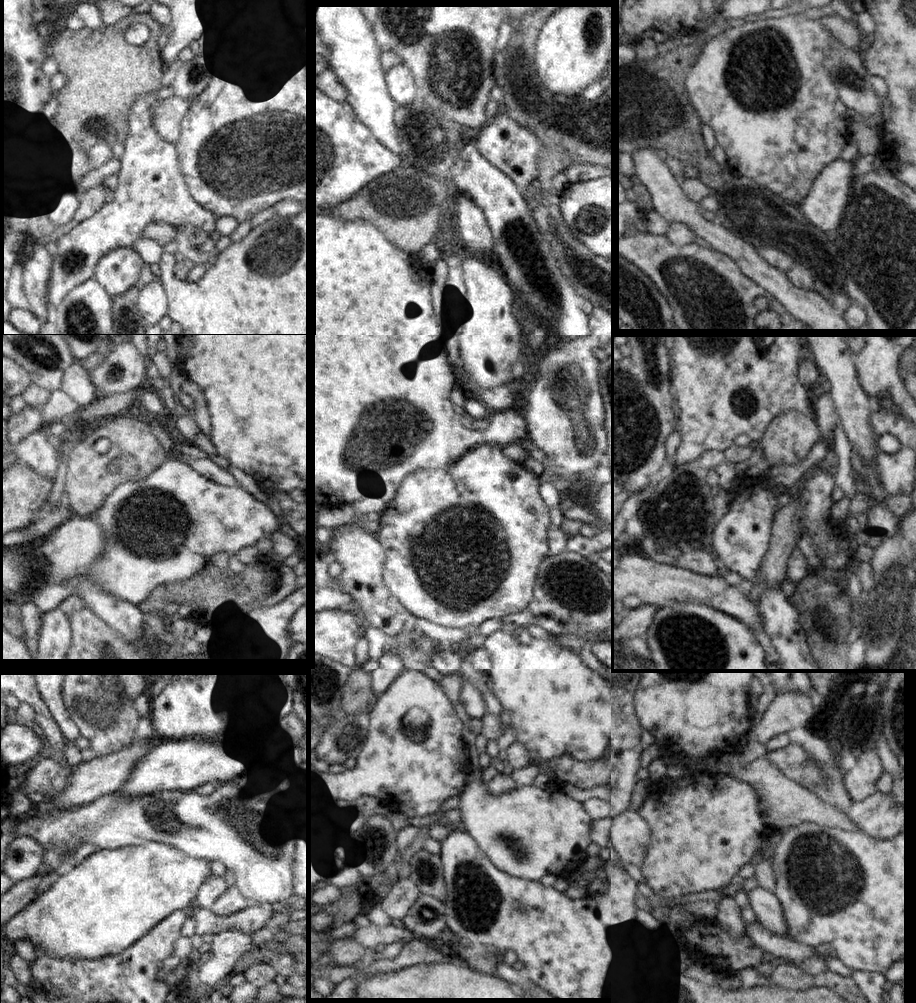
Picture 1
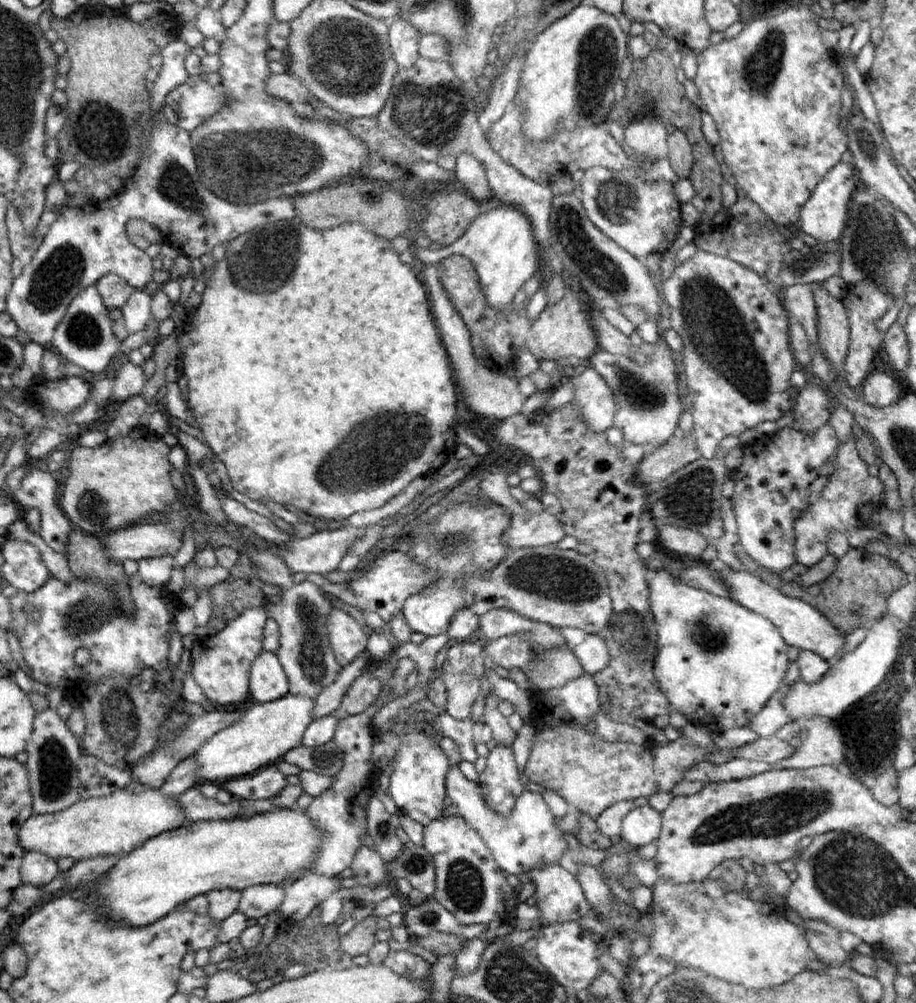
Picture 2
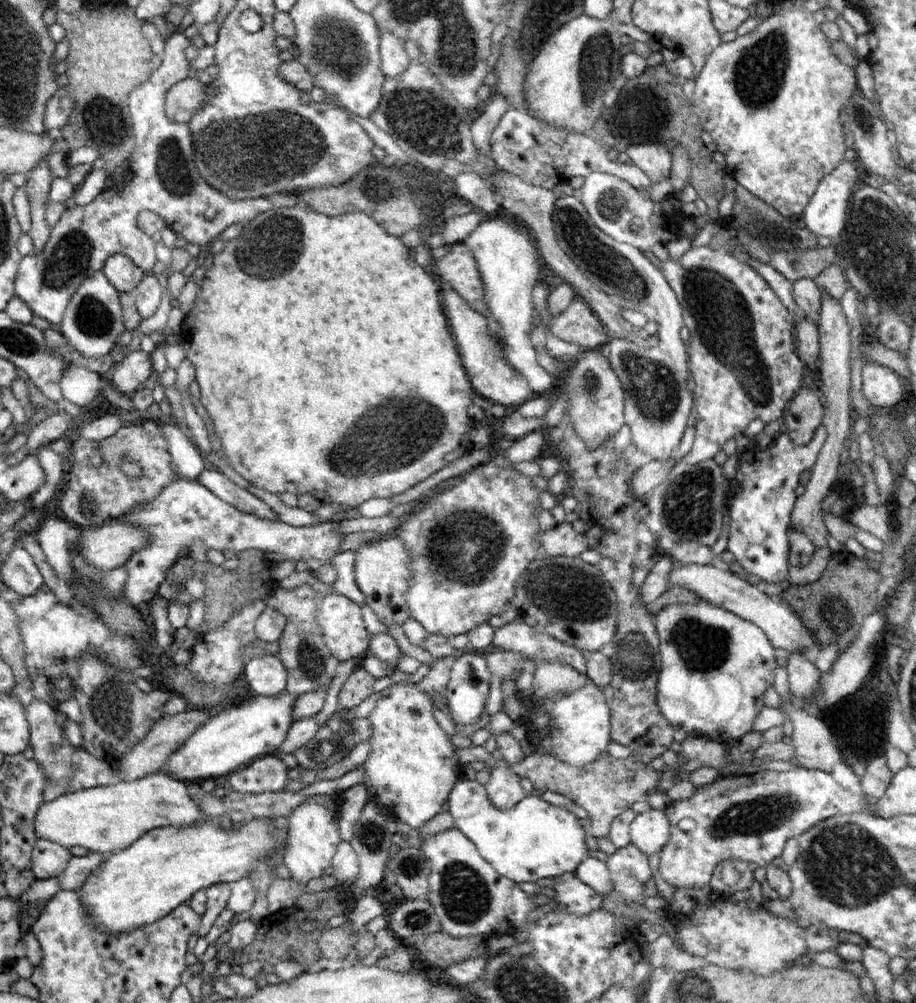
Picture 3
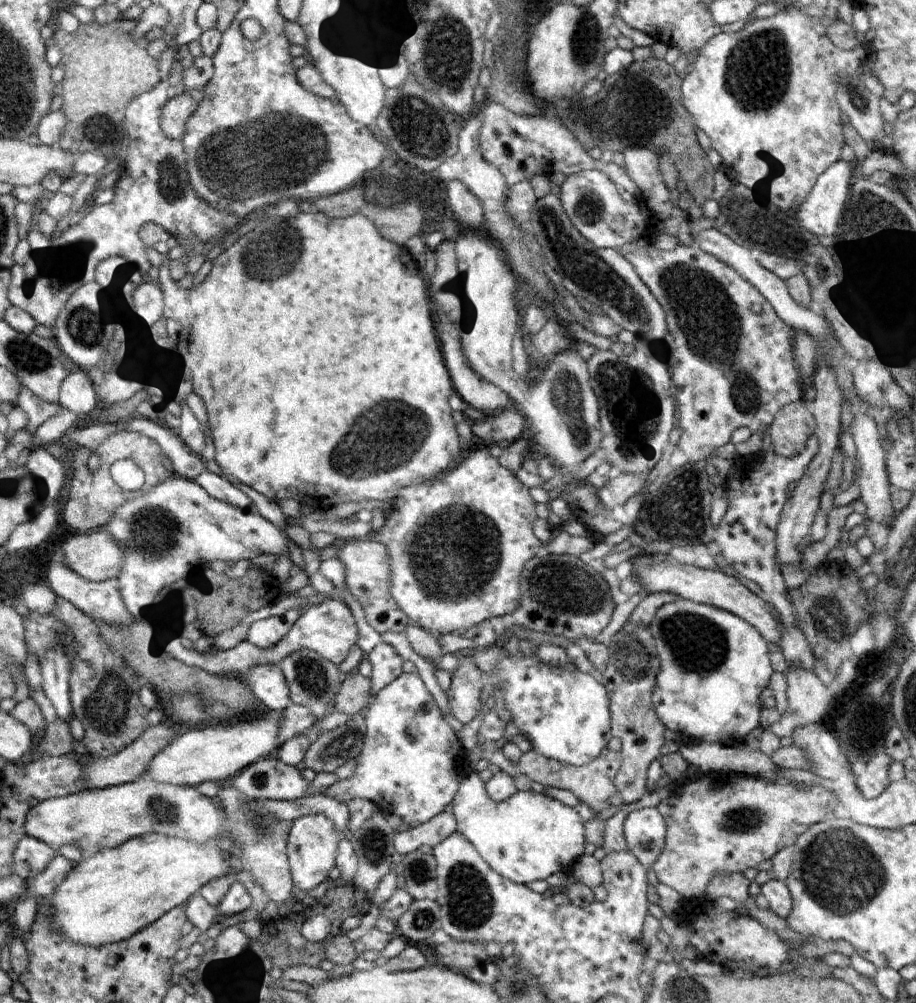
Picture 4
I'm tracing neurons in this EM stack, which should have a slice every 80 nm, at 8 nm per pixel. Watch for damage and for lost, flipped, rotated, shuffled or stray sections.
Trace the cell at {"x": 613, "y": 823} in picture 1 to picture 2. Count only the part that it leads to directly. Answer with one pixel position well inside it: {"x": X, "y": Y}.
{"x": 642, "y": 826}

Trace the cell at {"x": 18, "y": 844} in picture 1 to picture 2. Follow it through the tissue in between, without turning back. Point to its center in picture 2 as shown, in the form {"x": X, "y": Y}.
{"x": 35, "y": 870}

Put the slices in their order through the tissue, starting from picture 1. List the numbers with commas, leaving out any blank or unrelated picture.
1, 4, 3, 2

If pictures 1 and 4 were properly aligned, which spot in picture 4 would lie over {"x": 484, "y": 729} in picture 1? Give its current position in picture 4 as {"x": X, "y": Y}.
{"x": 478, "y": 735}

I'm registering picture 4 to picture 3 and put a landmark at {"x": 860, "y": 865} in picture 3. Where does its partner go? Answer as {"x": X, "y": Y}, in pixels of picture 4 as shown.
{"x": 858, "y": 873}

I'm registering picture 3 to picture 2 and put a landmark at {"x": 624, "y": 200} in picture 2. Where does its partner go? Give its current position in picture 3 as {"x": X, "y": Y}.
{"x": 631, "y": 204}

